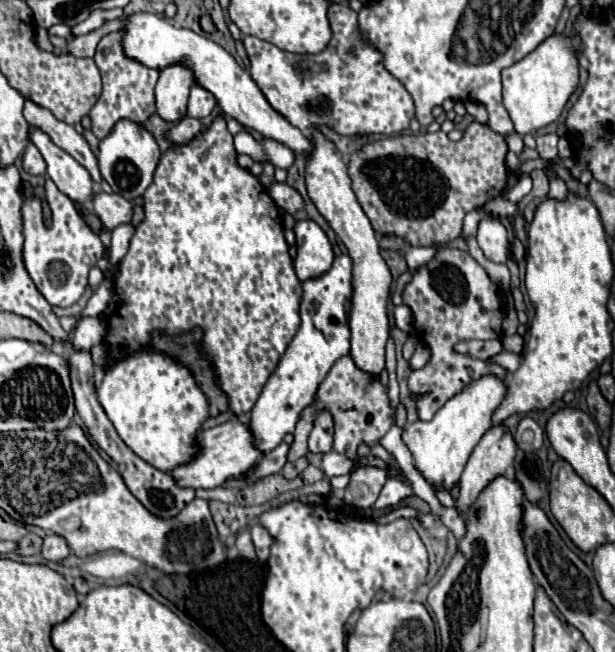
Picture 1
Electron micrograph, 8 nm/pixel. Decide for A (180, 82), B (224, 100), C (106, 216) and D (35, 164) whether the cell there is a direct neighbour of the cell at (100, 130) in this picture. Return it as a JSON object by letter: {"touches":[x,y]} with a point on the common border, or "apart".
{"A":{"touches":[154,91]},"B":{"touches":[132,59]},"C":"apart","D":"apart"}

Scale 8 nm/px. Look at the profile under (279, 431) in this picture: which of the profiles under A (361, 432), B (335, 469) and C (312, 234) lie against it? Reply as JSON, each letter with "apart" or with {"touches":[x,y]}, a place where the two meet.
{"A":{"touches":[317,391]},"B":"apart","C":{"touches":[322,273]}}

